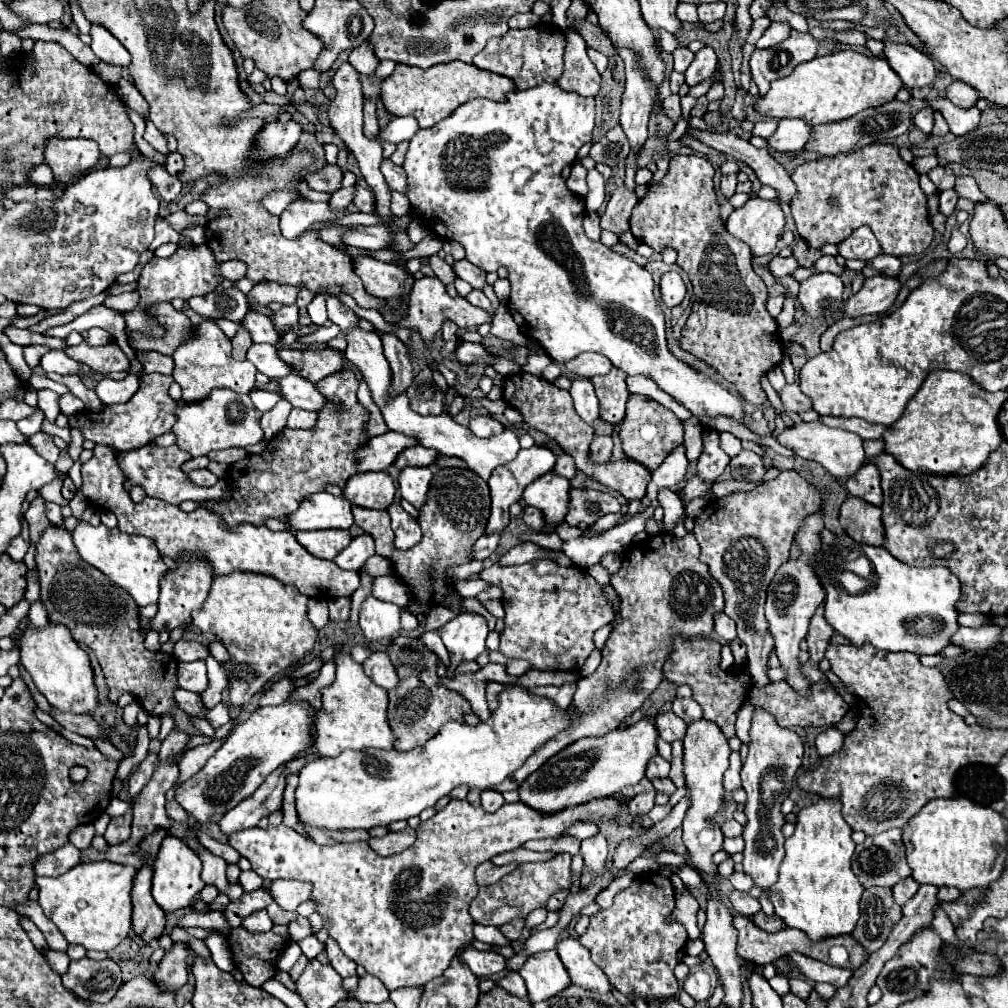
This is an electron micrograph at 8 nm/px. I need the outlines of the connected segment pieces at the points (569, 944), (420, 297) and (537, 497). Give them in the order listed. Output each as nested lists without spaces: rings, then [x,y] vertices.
[[[577,938],[561,940],[557,944],[557,954],[573,984],[591,992],[611,992],[611,984],[605,972],[591,960],[589,950]]]
[[[423,276],[421,280],[415,280],[411,294],[409,294],[409,314],[403,324],[411,330],[417,330],[423,336],[423,340],[429,344],[433,340],[433,336],[441,330],[445,320],[455,322],[459,328],[477,328],[485,322],[491,322],[491,316],[469,304],[465,298],[451,298],[445,290],[445,284],[437,276],[431,276],[431,278]]]
[[[555,470],[539,476],[533,484],[529,484],[523,492],[523,500],[529,506],[539,508],[545,514],[545,532],[549,532],[549,524],[559,524],[565,518],[569,504],[569,480],[555,474]]]

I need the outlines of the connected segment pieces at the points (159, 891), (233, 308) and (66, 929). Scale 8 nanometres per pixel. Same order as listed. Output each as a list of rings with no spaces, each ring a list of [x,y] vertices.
[[[167,836],[161,844],[161,850],[157,854],[155,866],[153,866],[153,898],[165,912],[175,912],[181,908],[189,908],[195,902],[201,900],[201,890],[205,888],[205,882],[201,880],[201,860],[199,856],[179,838]]]
[[[227,288],[221,292],[211,292],[207,296],[189,298],[189,308],[207,320],[235,320],[241,322],[249,310],[247,296],[239,288]]]
[[[113,862],[77,864],[57,878],[37,876],[38,902],[69,944],[81,944],[85,950],[109,952],[121,944],[131,930],[131,888],[135,874],[137,868]]]

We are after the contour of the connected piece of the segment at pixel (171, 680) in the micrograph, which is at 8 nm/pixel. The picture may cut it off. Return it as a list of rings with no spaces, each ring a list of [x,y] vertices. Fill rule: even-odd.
[[[49,526],[47,534],[43,534],[37,544],[35,564],[41,582],[41,602],[47,608],[49,620],[65,624],[77,642],[89,646],[95,652],[109,688],[109,702],[117,704],[121,694],[133,694],[147,714],[169,714],[175,720],[175,730],[189,736],[201,734],[195,728],[191,716],[183,712],[173,698],[173,690],[177,688],[179,660],[171,654],[149,652],[145,648],[139,606],[135,604],[133,596],[115,586],[103,572],[89,566],[77,554],[71,534],[65,528]]]

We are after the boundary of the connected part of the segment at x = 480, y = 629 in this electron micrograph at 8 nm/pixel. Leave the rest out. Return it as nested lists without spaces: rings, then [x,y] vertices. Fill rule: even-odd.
[[[463,612],[449,620],[439,632],[451,658],[447,674],[453,676],[459,662],[475,660],[485,650],[485,638],[489,634],[489,628],[487,620],[481,614]]]

